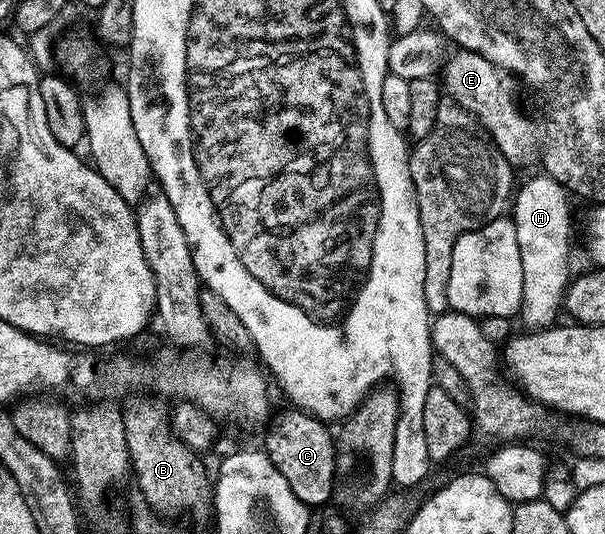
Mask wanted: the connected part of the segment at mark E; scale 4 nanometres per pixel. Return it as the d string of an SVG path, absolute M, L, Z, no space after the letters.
M459 48L454 52L456 54L452 53L441 67L441 86L446 97L479 121L480 127L486 130L510 166L519 168L531 166L534 162L536 165L541 158L541 126L529 115L523 114L522 108L515 103L512 75L471 50Z

